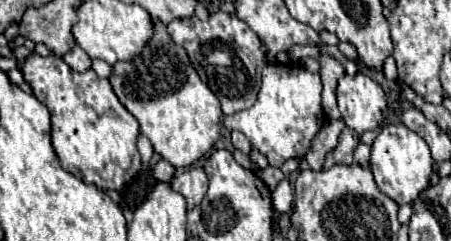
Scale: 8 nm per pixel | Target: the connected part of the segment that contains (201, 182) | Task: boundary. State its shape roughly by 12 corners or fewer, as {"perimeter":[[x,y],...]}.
{"perimeter":[[186,168],[170,186],[186,198],[188,210],[202,202],[208,178],[202,168]]}

